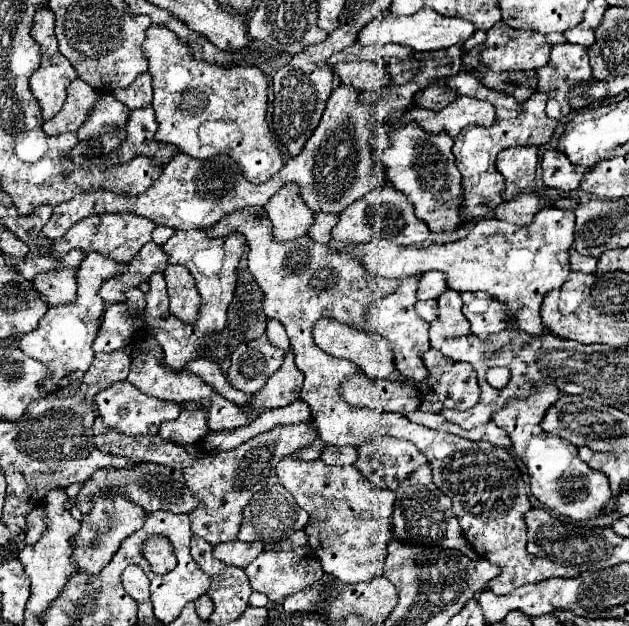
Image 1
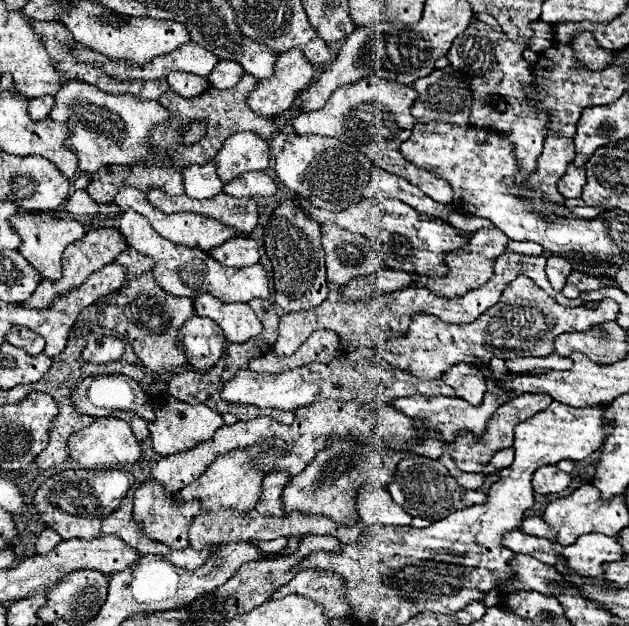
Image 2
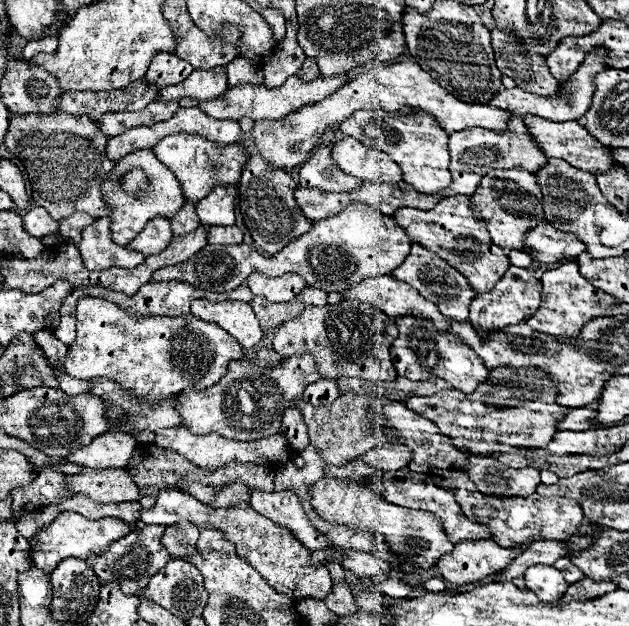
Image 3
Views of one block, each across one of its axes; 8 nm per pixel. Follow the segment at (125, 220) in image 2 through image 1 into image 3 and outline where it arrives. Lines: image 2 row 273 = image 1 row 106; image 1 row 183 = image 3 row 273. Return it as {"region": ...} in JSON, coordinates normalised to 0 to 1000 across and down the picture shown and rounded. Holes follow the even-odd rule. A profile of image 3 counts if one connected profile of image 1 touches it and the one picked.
{"region":[[[404,435],[394,441],[394,450],[388,450],[404,473],[417,473],[429,482],[458,482],[464,479],[477,463],[483,463],[483,447],[471,438],[464,441],[445,441],[436,447],[420,444],[420,438]]]}

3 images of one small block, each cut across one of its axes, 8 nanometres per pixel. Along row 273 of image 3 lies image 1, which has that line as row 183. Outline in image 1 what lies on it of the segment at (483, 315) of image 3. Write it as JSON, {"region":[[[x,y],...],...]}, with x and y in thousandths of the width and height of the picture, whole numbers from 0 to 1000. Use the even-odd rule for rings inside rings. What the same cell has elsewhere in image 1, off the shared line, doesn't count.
{"region":[[[817,233],[795,243],[789,268],[804,288],[801,319],[814,319],[824,307],[830,307],[849,291],[852,259],[855,233]]]}

